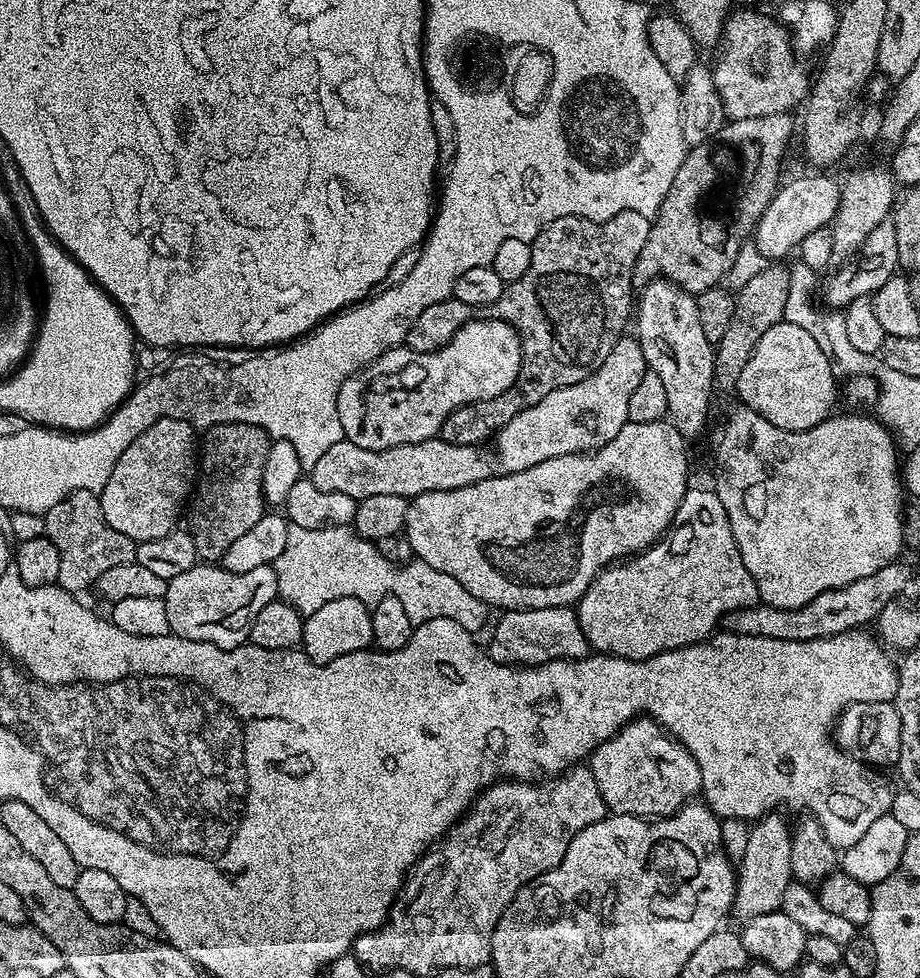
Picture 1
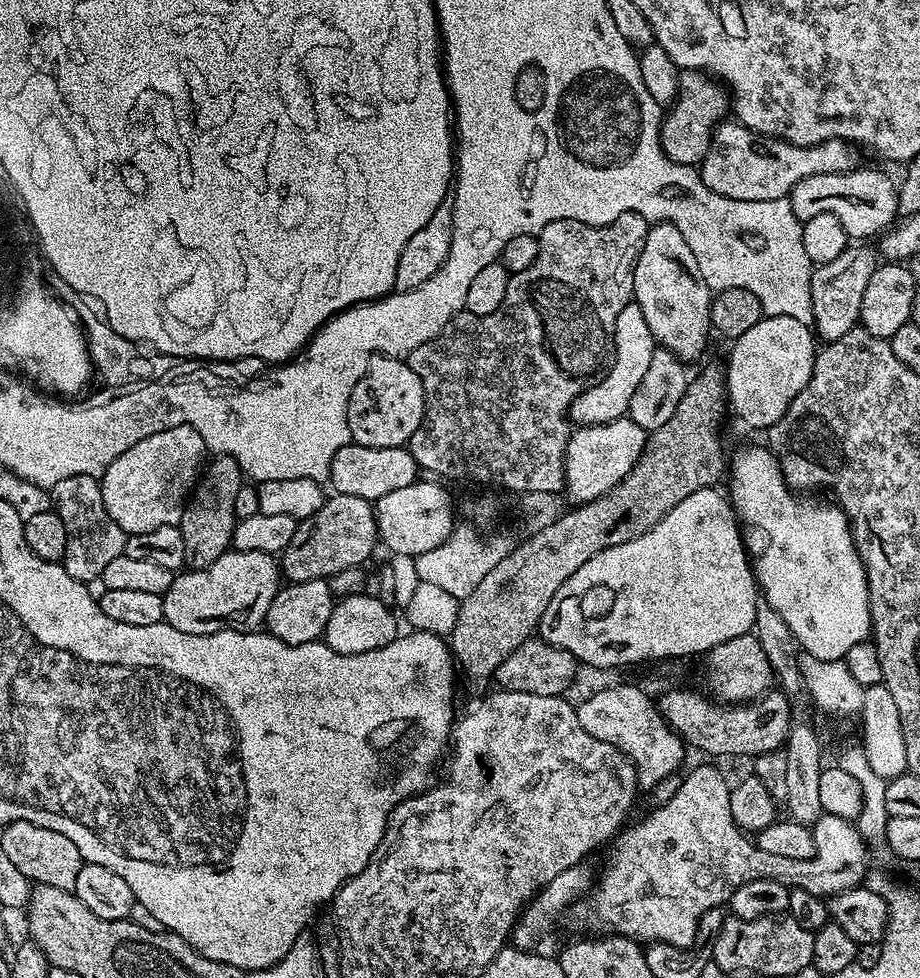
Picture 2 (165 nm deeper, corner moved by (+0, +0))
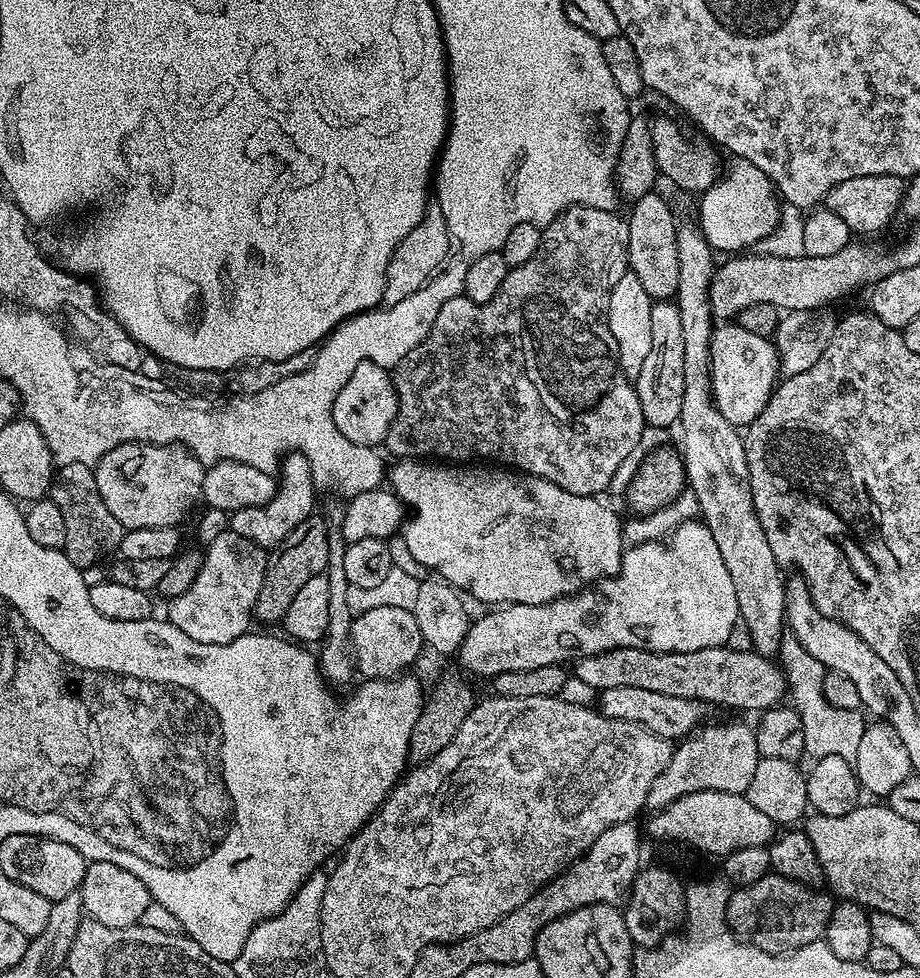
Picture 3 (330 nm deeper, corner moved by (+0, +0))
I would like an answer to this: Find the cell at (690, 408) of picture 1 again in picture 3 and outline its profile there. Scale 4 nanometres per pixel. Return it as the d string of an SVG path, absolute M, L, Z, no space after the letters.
M659 191L647 192L632 205L632 213L627 213L628 221L628 267L638 274L646 294L653 301L672 300L678 290L678 247L675 238L677 214L659 196Z

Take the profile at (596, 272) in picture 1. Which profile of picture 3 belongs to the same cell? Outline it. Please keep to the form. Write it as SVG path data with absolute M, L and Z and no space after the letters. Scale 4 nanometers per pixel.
M577 204L565 212L559 212L550 223L543 225L534 258L522 266L509 268L506 278L502 278L502 286L498 286L498 294L494 294L490 302L470 302L470 298L462 294L450 298L450 302L438 310L438 318L434 318L430 334L426 334L426 338L422 338L422 342L396 364L394 383L398 410L383 442L383 447L388 448L387 455L392 455L392 458L435 458L440 462L491 462L496 466L507 466L518 472L546 478L546 482L554 482L554 486L562 486L562 490L570 490L570 494L599 497L607 493L615 470L622 466L645 428L635 383L620 367L618 341L614 334L610 334L608 325L610 294L614 286L618 286L618 278L622 278L627 271L628 221L623 215Z

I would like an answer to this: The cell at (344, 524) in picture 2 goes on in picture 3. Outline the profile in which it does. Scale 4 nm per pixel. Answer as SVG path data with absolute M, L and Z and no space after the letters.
M323 515L308 516L282 542L277 548L267 553L266 574L262 578L262 590L258 590L256 599L257 621L264 624L279 625L284 619L286 610L290 610L290 602L294 602L294 594L302 590L302 582L310 582L310 578L321 575L327 566L327 536Z

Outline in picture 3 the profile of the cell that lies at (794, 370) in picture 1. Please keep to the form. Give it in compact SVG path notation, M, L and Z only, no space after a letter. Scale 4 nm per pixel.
M724 322L713 327L709 361L712 364L712 400L722 418L737 426L753 424L770 402L782 376L775 343L767 336L742 330L739 322Z

